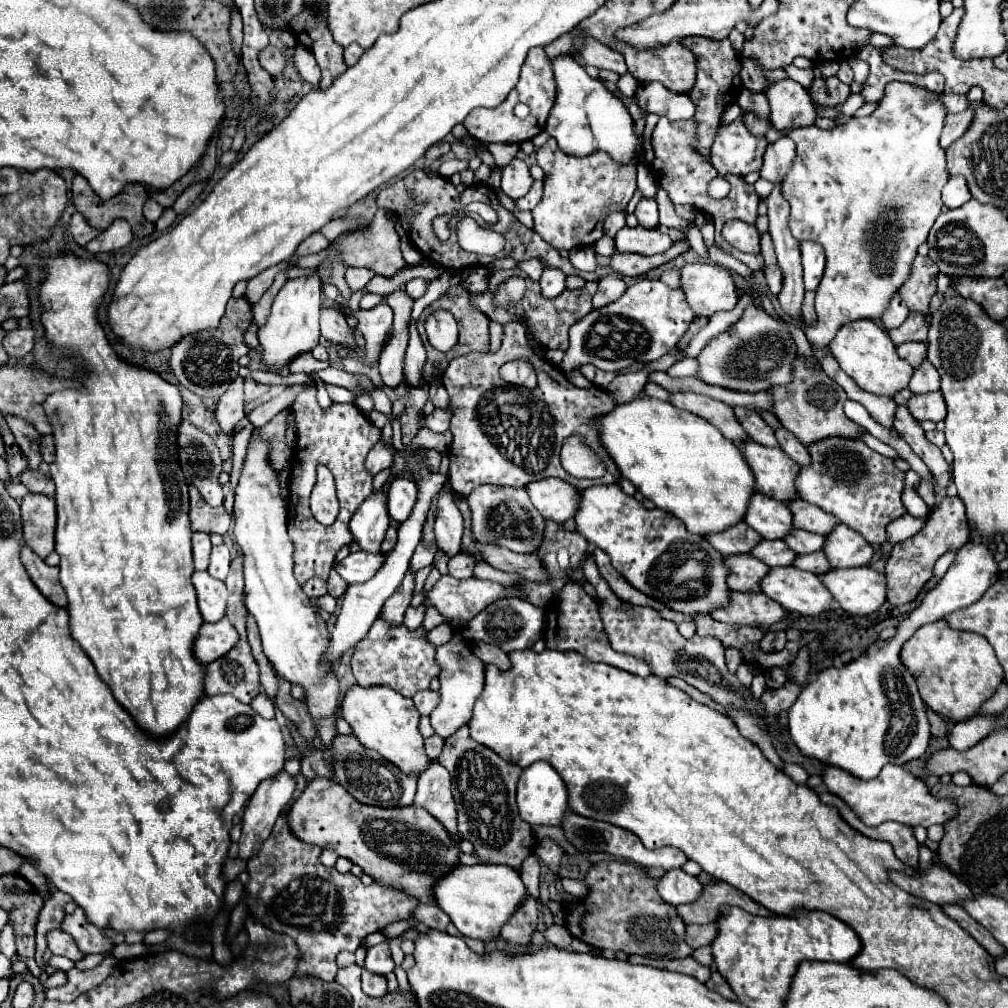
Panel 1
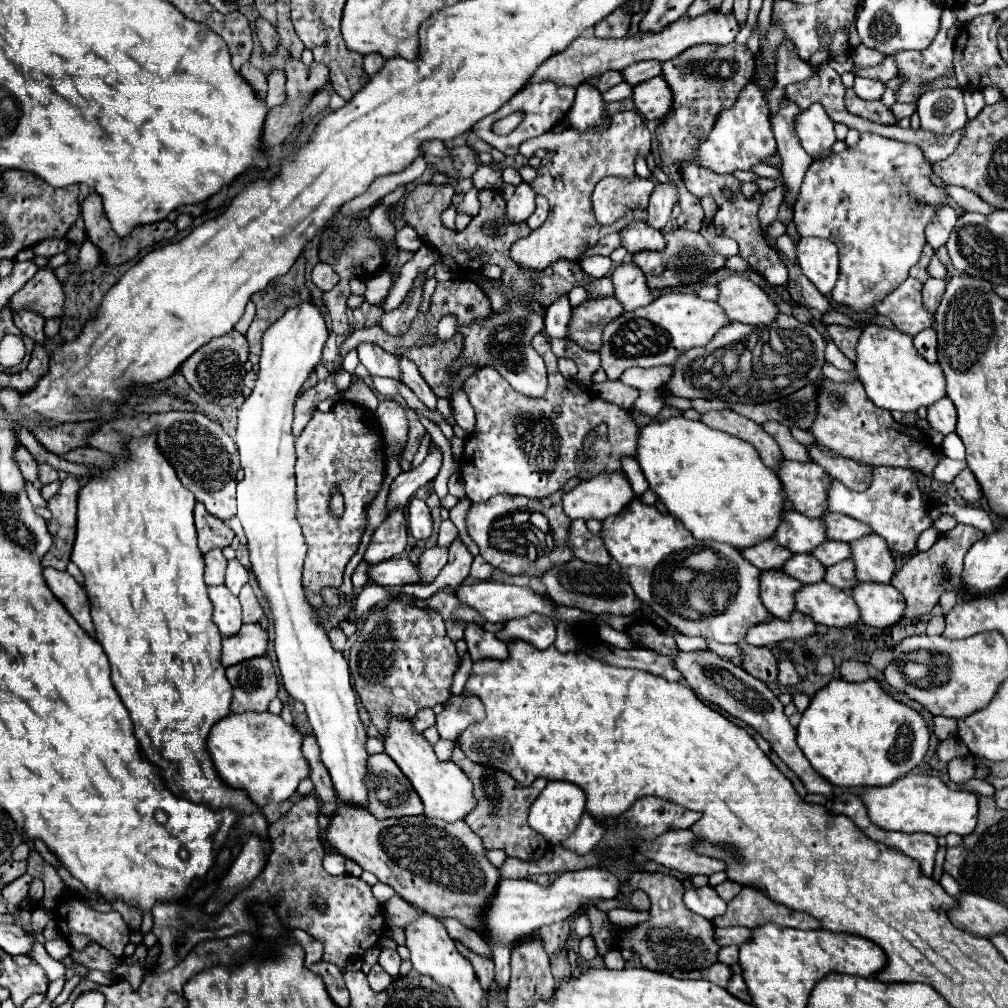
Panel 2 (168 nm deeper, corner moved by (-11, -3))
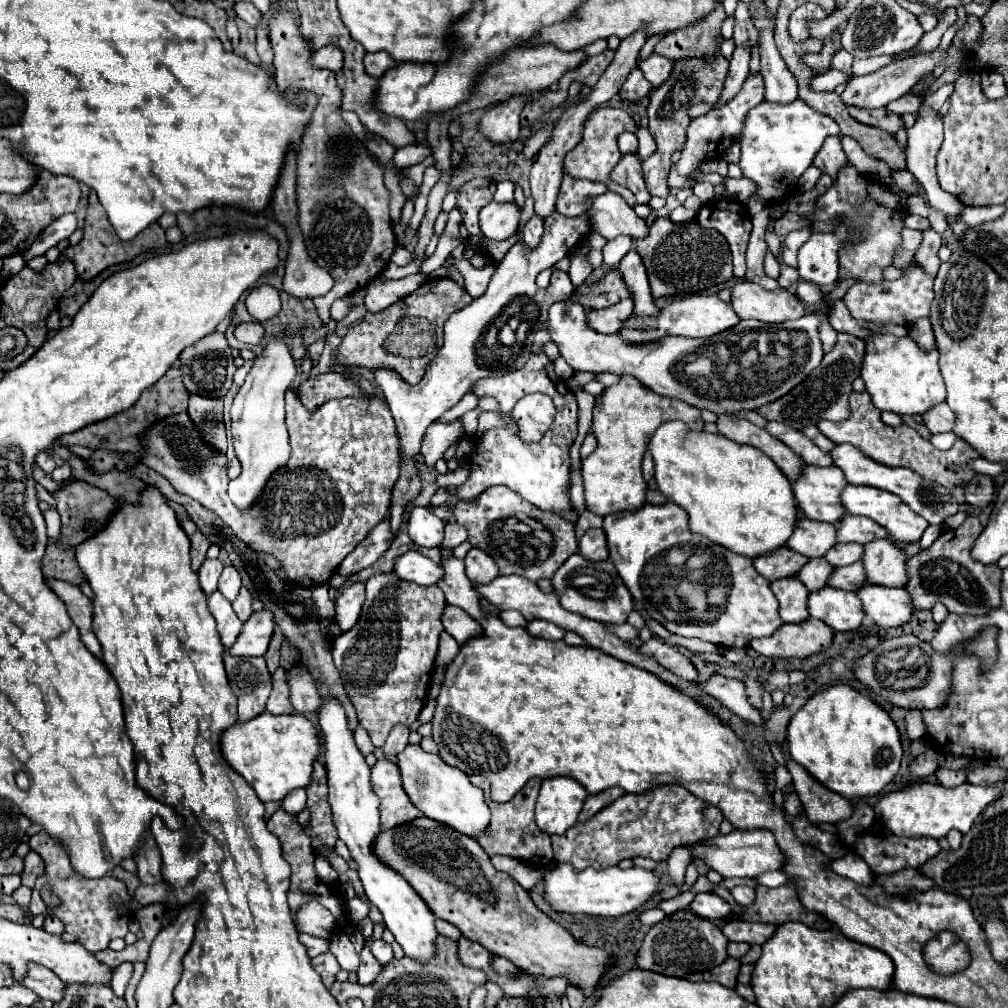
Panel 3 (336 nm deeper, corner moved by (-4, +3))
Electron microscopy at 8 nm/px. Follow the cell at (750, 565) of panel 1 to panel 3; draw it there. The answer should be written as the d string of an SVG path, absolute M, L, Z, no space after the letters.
M796 576L774 580L770 582L770 588L780 602L778 614L784 622L802 622L804 618L808 618L808 590Z

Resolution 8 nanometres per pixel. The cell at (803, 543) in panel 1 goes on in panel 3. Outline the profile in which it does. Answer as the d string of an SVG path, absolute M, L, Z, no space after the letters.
M836 544L826 552L824 558L832 566L846 566L846 564L852 564L852 562L860 560L860 554L862 554L860 544Z

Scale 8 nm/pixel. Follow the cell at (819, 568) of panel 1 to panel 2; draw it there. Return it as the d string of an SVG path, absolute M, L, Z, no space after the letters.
M843 560L843 562L835 564L835 566L829 566L827 574L825 574L825 582L829 582L831 586L835 586L839 590L855 588L855 584L859 584L859 580L855 576L853 560Z

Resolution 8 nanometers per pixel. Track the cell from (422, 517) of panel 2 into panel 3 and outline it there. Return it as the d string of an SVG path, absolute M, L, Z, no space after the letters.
M412 508L408 518L408 534L414 544L418 546L440 546L444 534L444 520L440 520L434 512L426 508Z

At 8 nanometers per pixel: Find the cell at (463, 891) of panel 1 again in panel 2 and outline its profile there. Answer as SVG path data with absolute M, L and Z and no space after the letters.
M589 868L579 872L563 872L549 886L539 886L531 880L509 880L501 878L497 894L491 900L491 906L485 910L485 942L493 950L495 960L495 988L505 990L509 984L509 944L519 936L527 936L533 930L539 930L545 924L563 922L575 914L581 914L585 908L595 906L599 900L617 898L621 892L621 880L601 868Z

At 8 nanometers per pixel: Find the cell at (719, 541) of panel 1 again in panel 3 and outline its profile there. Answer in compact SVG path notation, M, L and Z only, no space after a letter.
M782 546L774 552L768 552L768 554L754 558L754 568L764 578L776 580L776 578L786 578L786 576L796 576L796 572L800 570L800 566L804 566L804 562L808 562L808 558Z

